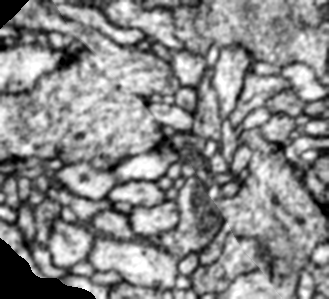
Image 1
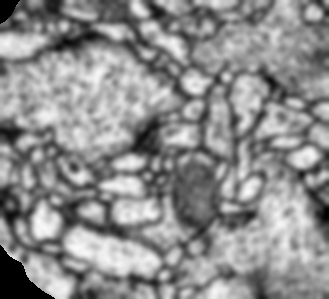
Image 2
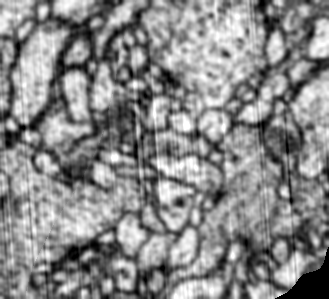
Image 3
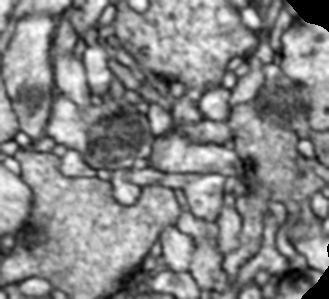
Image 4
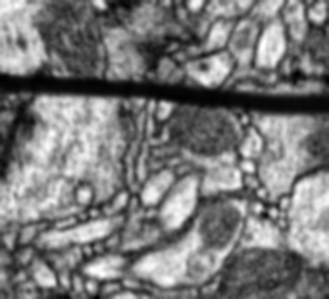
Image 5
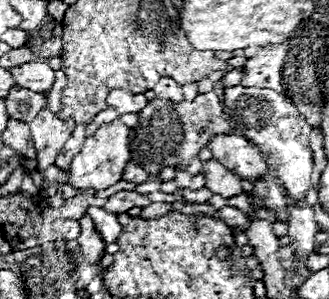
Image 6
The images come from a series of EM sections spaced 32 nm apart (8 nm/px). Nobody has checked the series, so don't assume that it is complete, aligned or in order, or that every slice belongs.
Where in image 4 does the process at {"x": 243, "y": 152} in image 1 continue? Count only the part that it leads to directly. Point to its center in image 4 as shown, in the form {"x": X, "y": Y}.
{"x": 125, "y": 193}

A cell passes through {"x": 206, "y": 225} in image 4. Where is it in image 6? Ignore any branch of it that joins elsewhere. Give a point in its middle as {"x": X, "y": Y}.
{"x": 22, "y": 102}

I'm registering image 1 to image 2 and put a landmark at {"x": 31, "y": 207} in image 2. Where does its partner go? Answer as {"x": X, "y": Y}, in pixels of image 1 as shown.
{"x": 46, "y": 224}

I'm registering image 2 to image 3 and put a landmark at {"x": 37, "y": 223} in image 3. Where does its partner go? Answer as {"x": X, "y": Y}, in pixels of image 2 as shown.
{"x": 263, "y": 250}

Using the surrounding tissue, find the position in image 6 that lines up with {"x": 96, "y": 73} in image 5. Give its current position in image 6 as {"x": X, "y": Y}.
{"x": 70, "y": 247}

